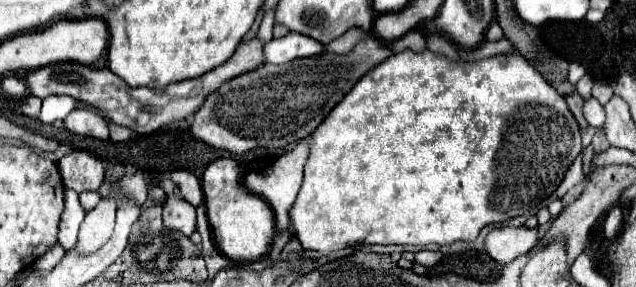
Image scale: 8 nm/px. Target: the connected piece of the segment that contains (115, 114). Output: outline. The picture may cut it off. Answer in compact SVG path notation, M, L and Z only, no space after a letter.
M254 37L242 45L238 45L234 57L230 61L226 61L224 65L196 77L196 79L186 79L180 83L170 83L166 89L158 91L158 89L150 89L150 87L130 87L126 85L126 81L114 77L114 73L110 73L106 67L104 69L94 69L90 65L80 65L80 63L54 63L54 65L46 65L40 67L36 71L28 73L28 89L32 95L44 99L48 95L68 95L74 97L76 101L82 101L86 105L96 107L98 111L102 111L106 115L106 119L124 125L140 135L148 135L152 131L158 131L162 127L168 125L178 125L184 119L190 119L204 103L204 99L214 93L214 89L218 89L218 85L224 85L226 81L254 71L258 67L264 65L264 43Z

